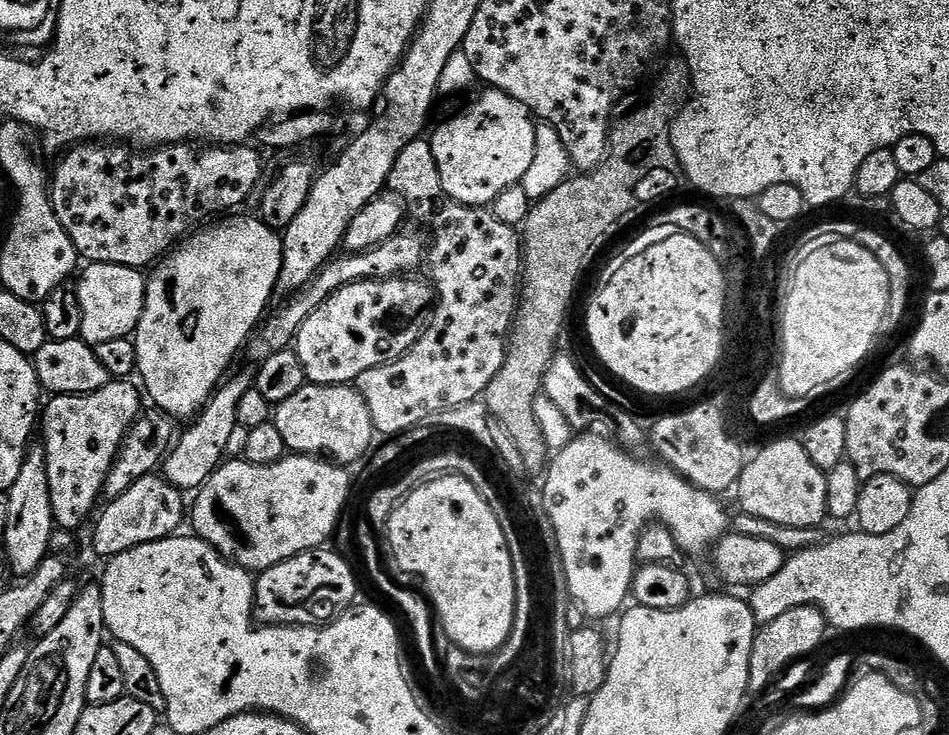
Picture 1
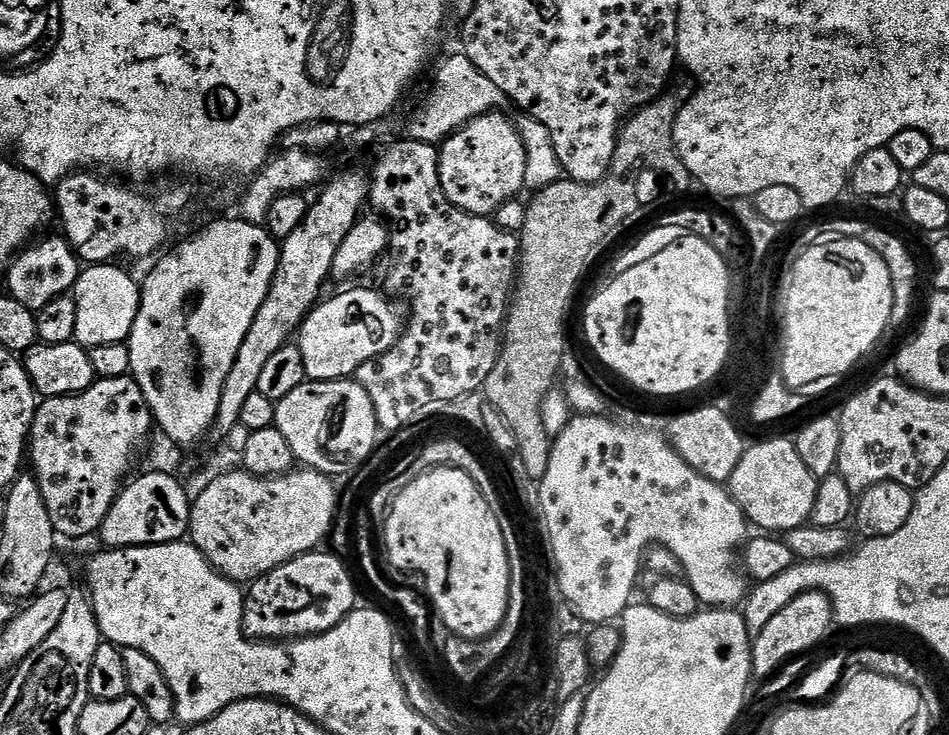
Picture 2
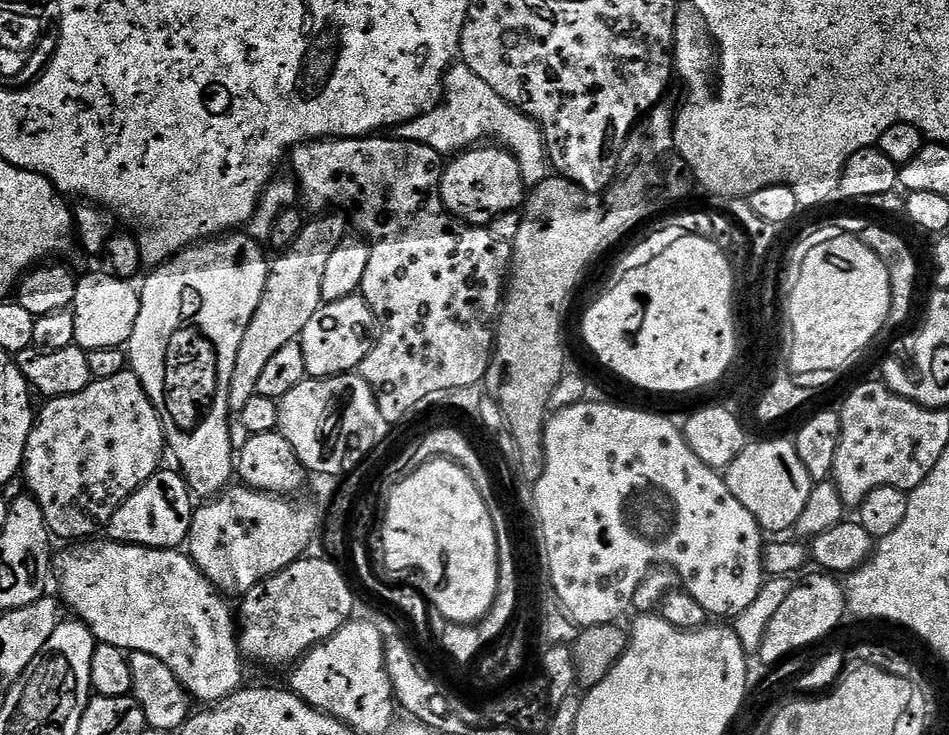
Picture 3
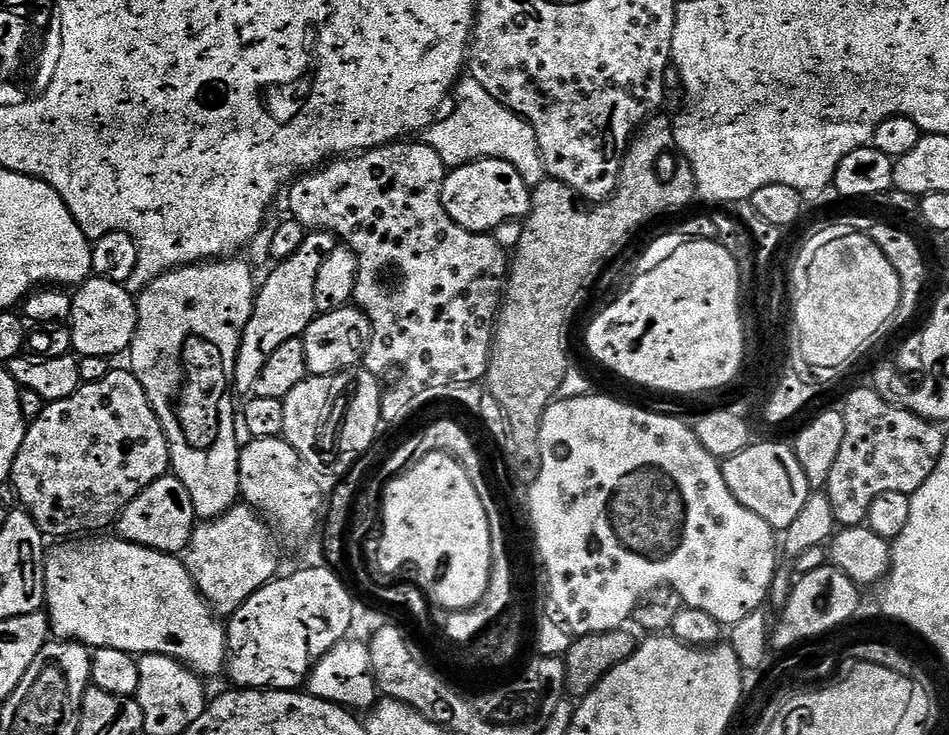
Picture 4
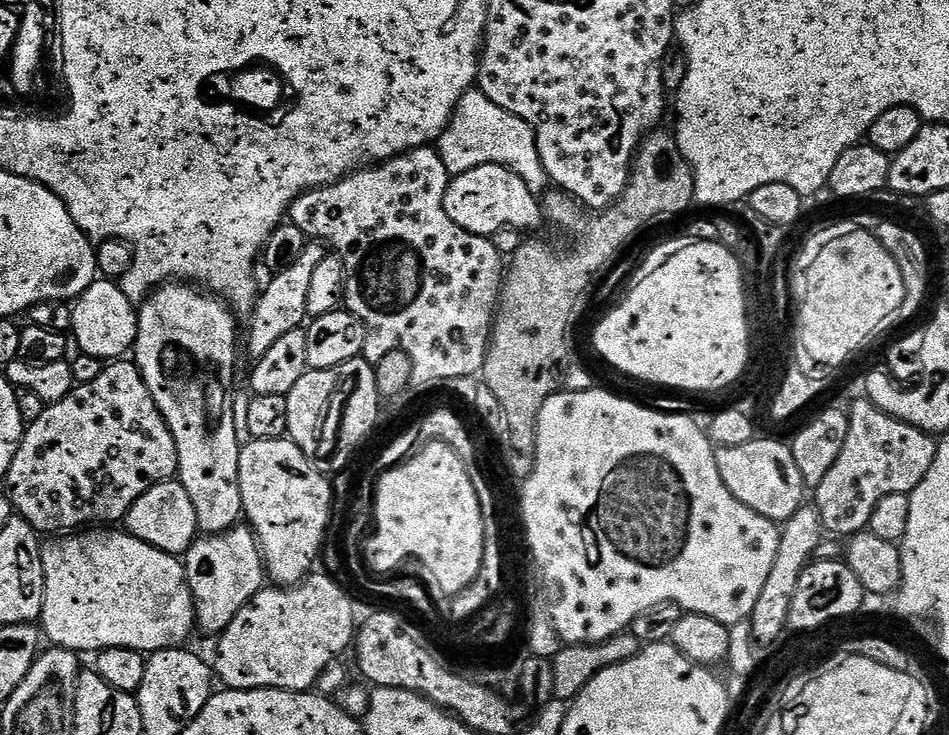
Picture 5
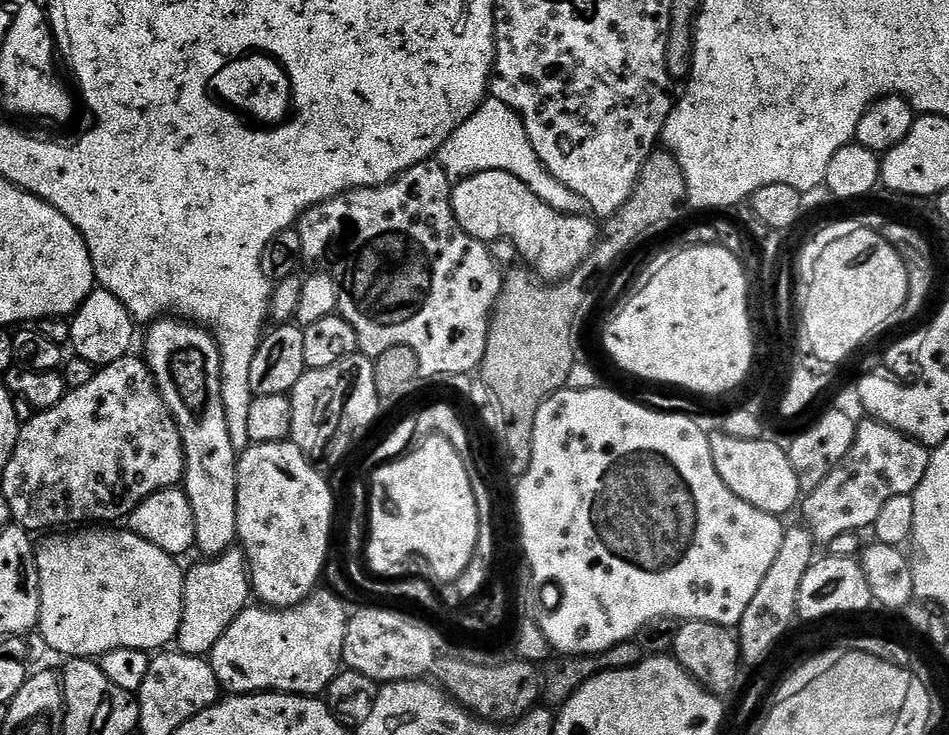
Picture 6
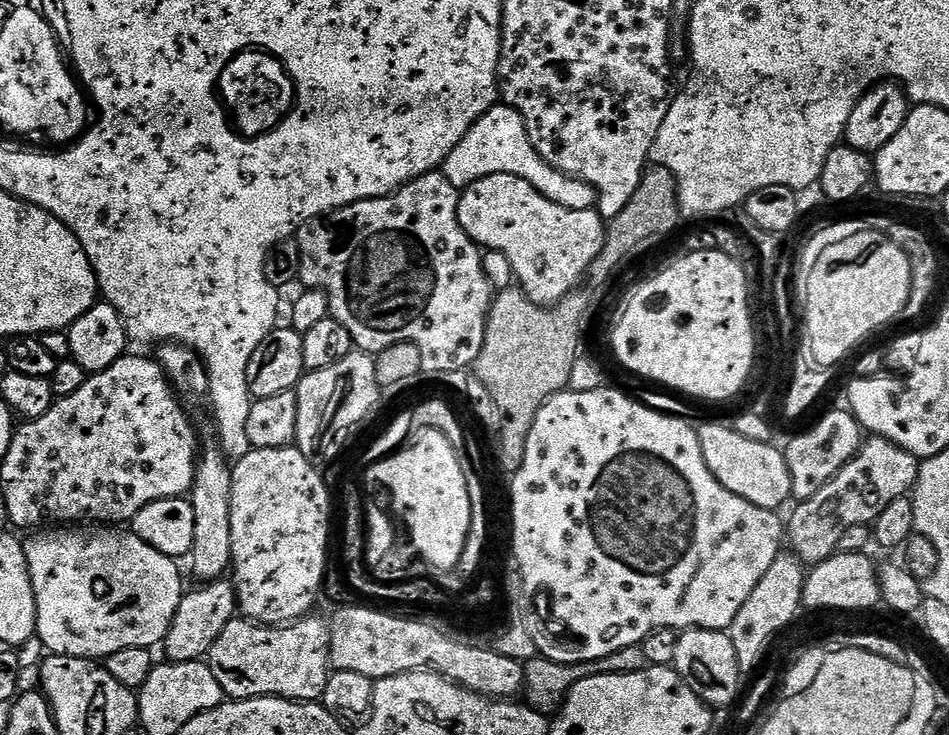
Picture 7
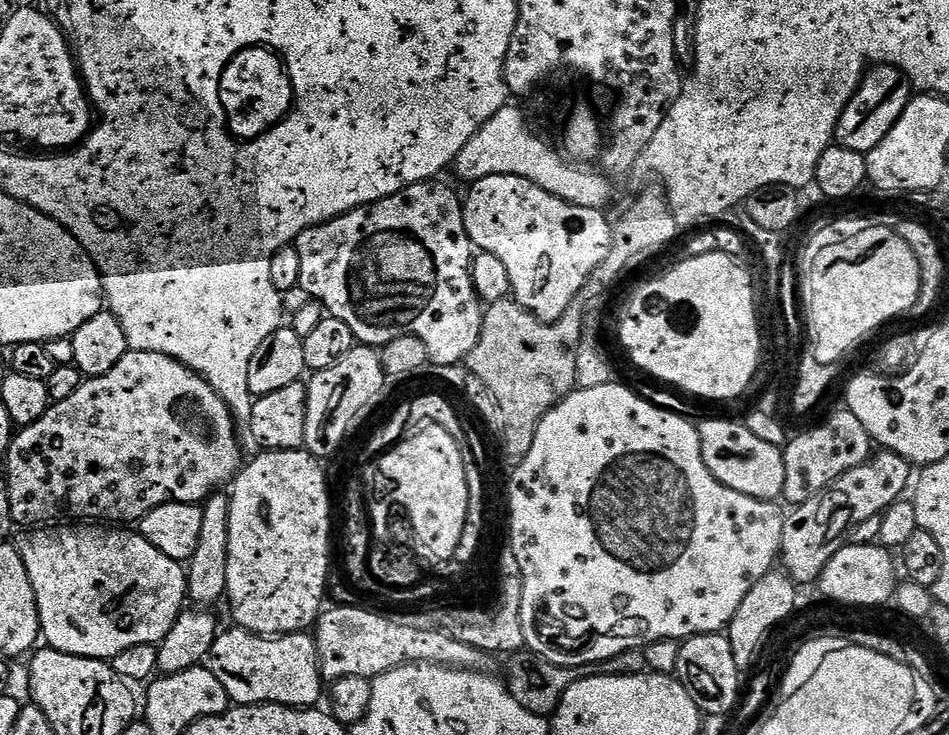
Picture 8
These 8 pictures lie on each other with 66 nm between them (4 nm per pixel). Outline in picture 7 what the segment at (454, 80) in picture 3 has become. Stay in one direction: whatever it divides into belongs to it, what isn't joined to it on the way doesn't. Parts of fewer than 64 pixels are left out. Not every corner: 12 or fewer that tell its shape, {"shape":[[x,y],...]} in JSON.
{"shape":[[498,102],[466,130],[442,171],[461,190],[514,174],[566,210],[596,191],[547,164],[522,114]]}

